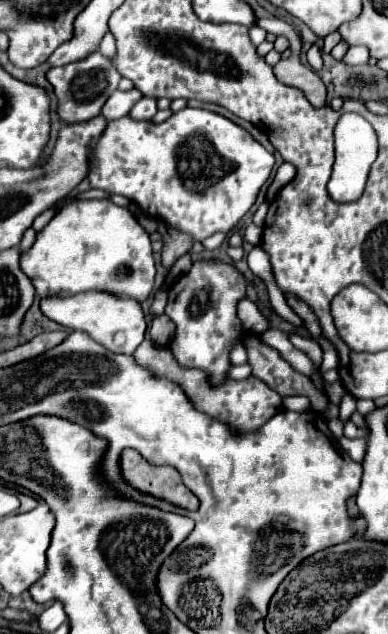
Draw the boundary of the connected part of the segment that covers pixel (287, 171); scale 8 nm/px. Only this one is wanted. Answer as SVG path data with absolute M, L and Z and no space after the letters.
M287 162L281 164L281 166L277 168L277 172L275 172L275 178L273 178L269 190L267 190L267 198L273 200L275 194L277 194L293 176L295 176L295 166L293 166L293 164L287 164Z

